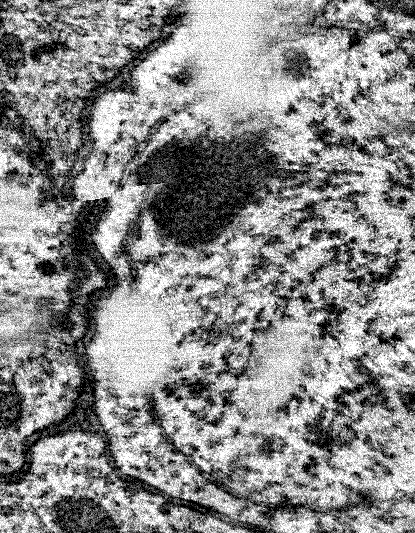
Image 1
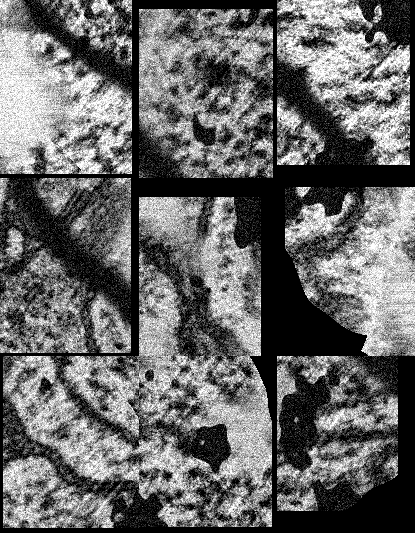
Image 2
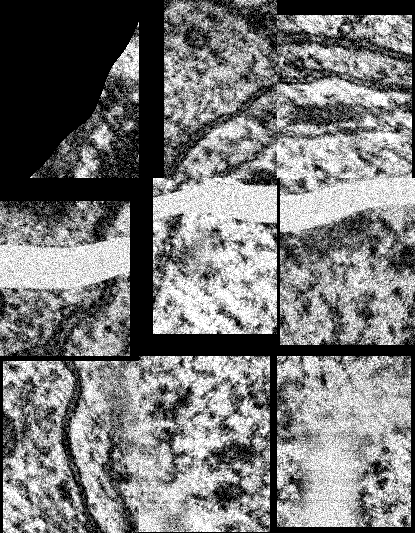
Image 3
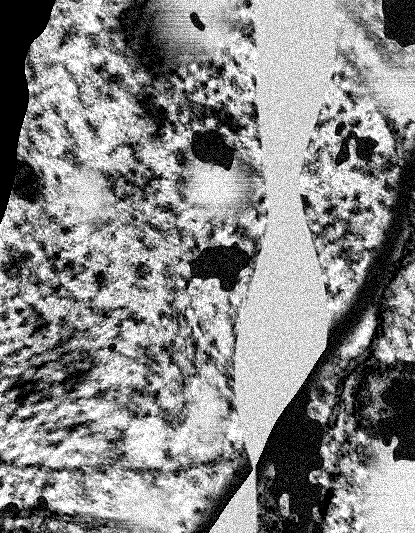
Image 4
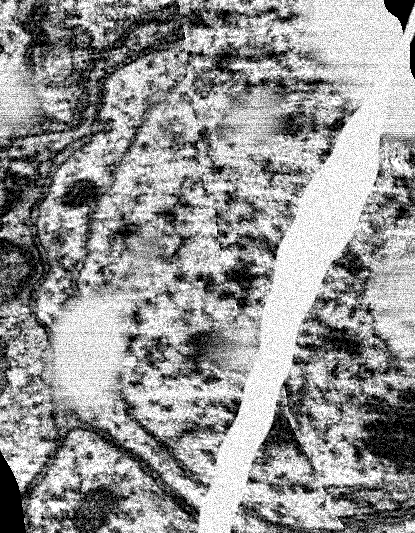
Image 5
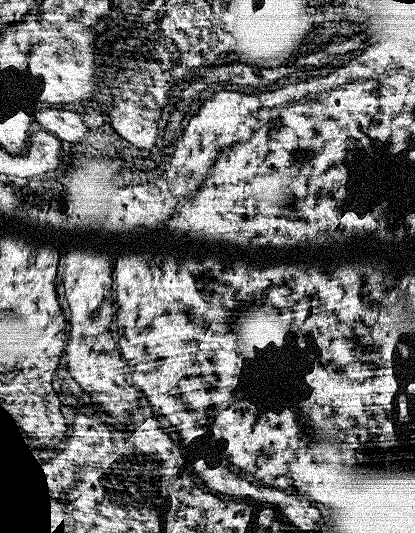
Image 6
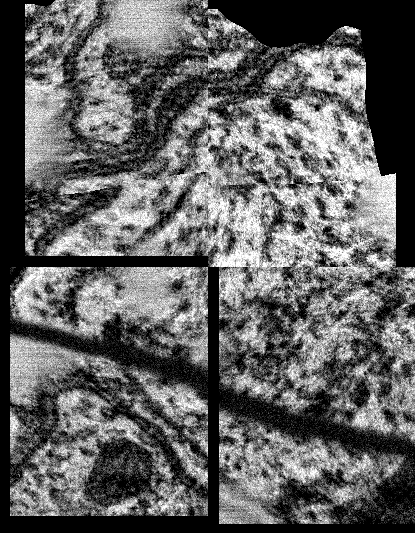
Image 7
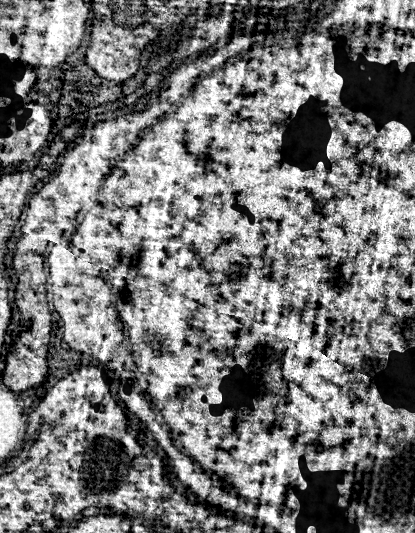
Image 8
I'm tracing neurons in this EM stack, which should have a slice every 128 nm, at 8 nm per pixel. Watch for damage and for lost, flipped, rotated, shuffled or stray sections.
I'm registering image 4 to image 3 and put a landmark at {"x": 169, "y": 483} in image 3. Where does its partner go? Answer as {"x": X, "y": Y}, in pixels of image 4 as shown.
{"x": 324, "y": 120}

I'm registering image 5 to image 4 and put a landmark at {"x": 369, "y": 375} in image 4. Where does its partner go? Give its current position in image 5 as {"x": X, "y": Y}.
{"x": 27, "y": 278}

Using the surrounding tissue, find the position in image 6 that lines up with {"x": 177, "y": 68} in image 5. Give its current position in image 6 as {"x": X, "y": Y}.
{"x": 260, "y": 108}

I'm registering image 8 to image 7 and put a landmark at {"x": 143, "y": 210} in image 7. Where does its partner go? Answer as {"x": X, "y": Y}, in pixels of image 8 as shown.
{"x": 92, "y": 151}

